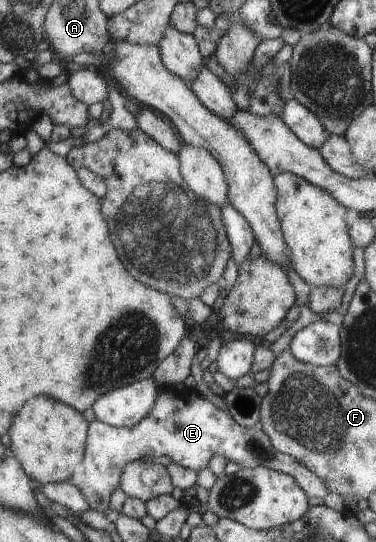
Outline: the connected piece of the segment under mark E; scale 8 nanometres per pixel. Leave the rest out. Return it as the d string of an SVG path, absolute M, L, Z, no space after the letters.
M159 385L159 391L155 406L135 426L118 428L97 420L89 422L85 455L73 468L72 477L68 479L86 497L88 509L103 512L108 508L109 495L119 487L120 475L129 462L160 455L169 457L175 465L198 472L207 467L213 454L223 454L241 465L241 468L263 466L293 476L306 496L323 498L329 493L323 481L294 457L276 452L259 423L250 428L242 428L227 413L201 398L195 390L171 393Z

